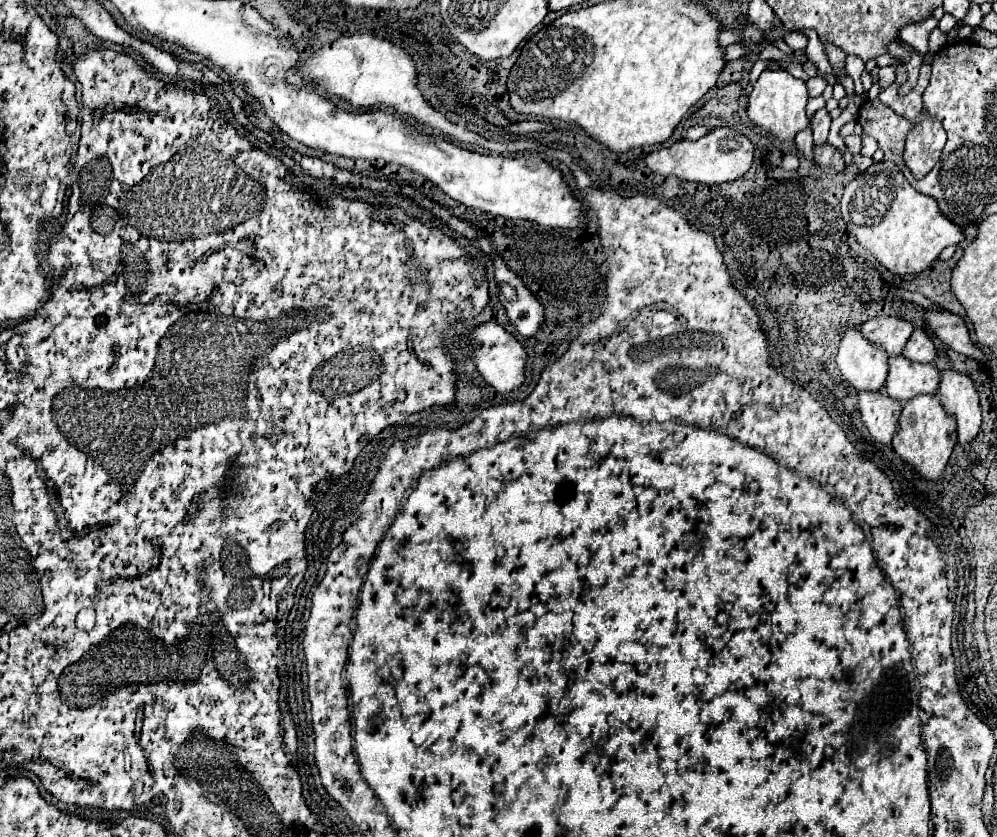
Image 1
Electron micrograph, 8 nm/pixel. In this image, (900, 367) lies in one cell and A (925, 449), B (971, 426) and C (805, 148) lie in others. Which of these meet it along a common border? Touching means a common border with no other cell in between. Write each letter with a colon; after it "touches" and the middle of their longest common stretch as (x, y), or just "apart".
A: touches (918, 395)
B: touches (939, 381)
C: apart

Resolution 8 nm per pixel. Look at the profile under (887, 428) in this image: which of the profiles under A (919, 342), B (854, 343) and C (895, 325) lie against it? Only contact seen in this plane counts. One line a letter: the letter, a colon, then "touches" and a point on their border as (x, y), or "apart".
A: apart
B: touches (870, 390)
C: apart

